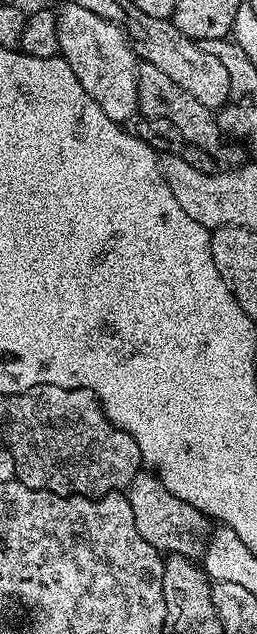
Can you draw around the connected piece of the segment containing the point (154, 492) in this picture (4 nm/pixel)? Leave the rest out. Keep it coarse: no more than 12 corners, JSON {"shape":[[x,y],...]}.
{"shape":[[141,469],[126,493],[146,544],[203,559],[208,515]]}

